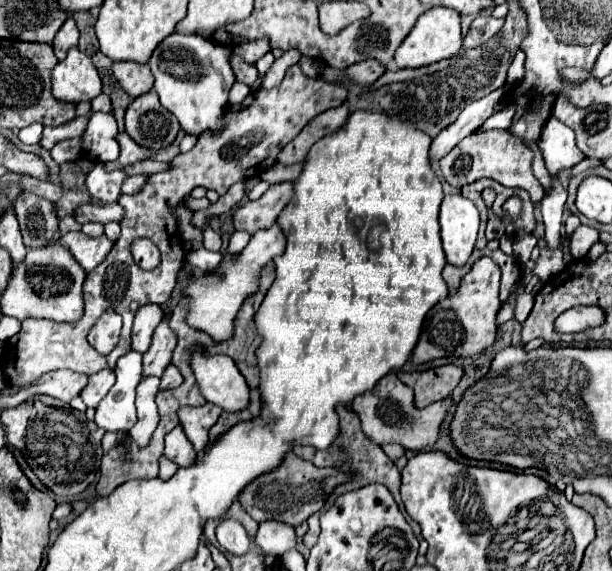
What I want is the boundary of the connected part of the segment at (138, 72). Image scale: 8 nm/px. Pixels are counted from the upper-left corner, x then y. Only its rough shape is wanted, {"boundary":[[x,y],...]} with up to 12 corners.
{"boundary":[[116,62],[112,68],[132,98],[152,90],[148,64]]}

